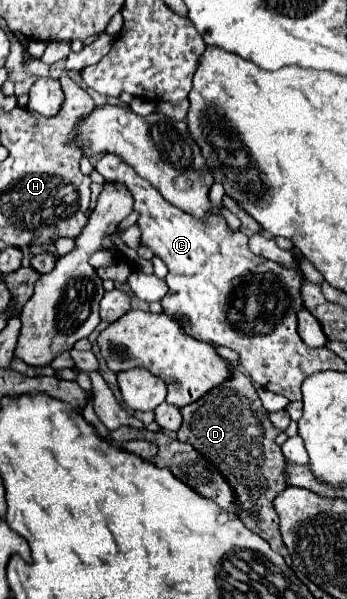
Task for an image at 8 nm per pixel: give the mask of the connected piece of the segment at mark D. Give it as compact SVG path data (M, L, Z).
M228 368L230 378L226 382L212 388L208 394L204 394L204 398L182 408L184 424L178 430L178 440L188 442L200 450L200 454L204 454L204 458L208 458L220 470L220 474L228 478L228 484L232 484L234 492L236 514L290 564L288 550L278 530L278 516L272 506L272 500L278 496L278 492L288 486L284 474L286 458L280 446L274 442L280 432L268 420L268 412L264 410L252 380L238 368Z

